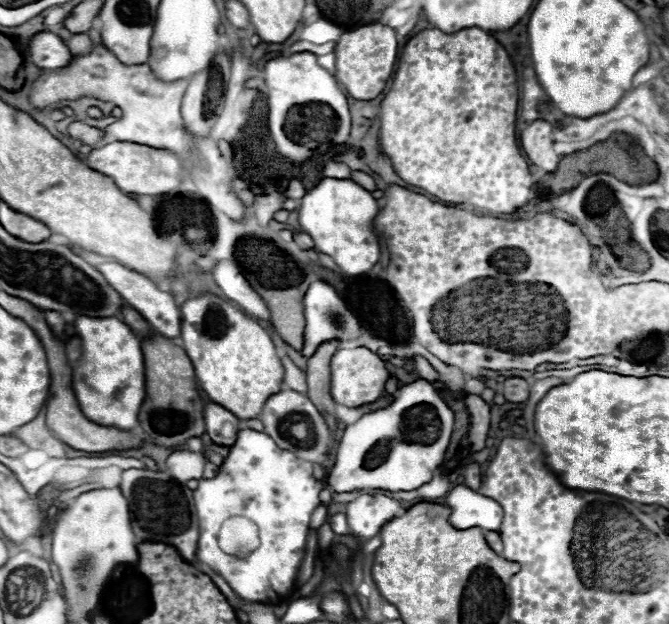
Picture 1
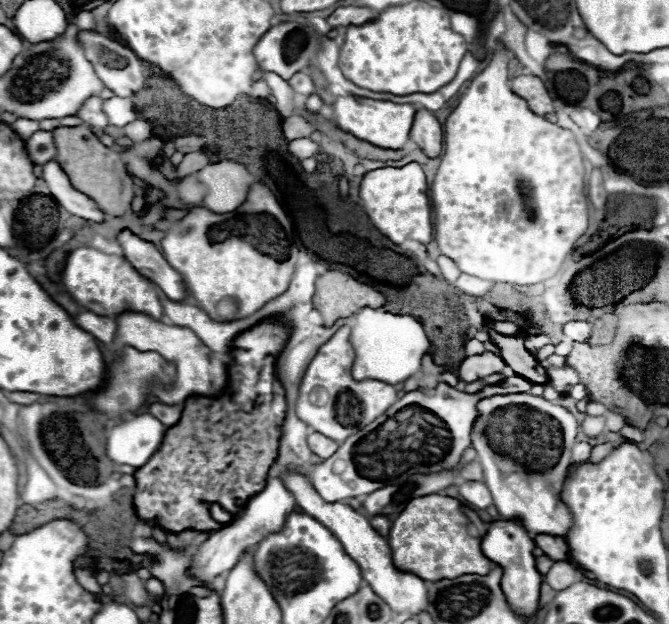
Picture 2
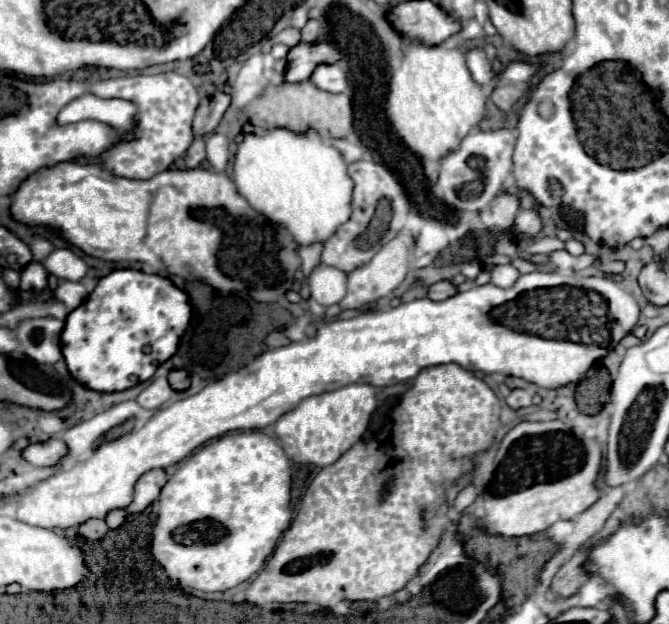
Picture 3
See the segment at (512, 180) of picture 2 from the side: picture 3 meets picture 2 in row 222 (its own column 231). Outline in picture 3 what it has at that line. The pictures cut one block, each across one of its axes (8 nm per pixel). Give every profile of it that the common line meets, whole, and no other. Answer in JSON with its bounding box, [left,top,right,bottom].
[152,430,290,592]

